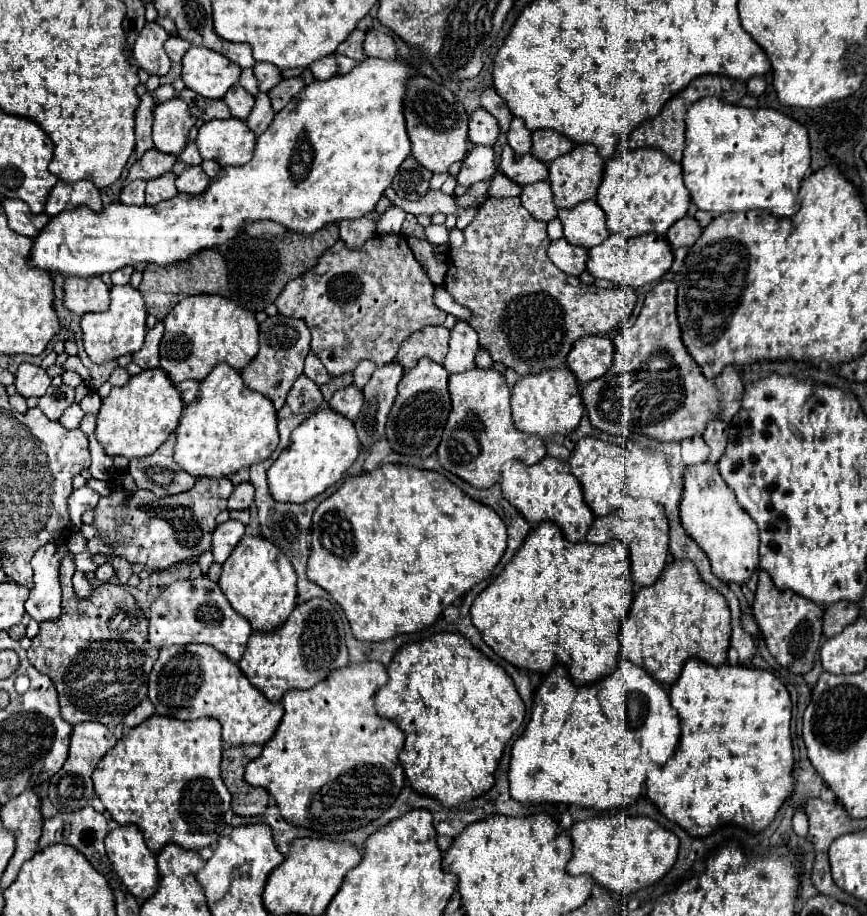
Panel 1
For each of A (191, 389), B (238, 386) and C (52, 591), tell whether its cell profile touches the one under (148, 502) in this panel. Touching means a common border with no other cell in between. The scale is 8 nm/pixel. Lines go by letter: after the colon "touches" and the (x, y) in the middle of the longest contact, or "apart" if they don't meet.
A: apart
B: touches (212, 476)
C: apart

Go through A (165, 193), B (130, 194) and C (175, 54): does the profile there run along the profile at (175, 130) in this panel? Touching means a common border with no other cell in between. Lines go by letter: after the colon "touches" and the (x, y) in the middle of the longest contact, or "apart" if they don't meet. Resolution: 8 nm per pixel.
A: apart
B: apart
C: apart

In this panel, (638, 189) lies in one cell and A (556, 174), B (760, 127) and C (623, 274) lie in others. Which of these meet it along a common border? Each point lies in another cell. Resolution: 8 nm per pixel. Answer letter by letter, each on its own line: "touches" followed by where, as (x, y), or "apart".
A: touches (601, 180)
B: touches (684, 182)
C: touches (638, 235)

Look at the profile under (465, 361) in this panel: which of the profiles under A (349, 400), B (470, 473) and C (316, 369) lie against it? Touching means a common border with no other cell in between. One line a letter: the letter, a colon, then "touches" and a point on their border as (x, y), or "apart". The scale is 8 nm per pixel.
A: apart
B: touches (464, 371)
C: apart

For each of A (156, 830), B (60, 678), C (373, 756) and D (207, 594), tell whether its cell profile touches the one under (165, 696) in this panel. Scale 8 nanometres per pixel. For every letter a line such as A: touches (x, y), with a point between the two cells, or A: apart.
A: touches (196, 719)
B: touches (150, 673)
C: touches (278, 725)
D: touches (202, 643)

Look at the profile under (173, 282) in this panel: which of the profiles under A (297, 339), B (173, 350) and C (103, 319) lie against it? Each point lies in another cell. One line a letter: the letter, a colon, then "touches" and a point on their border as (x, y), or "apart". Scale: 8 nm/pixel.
A: apart
B: touches (194, 294)
C: touches (143, 300)

